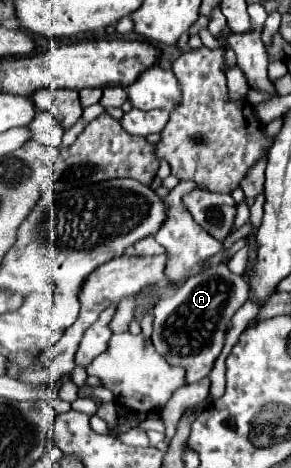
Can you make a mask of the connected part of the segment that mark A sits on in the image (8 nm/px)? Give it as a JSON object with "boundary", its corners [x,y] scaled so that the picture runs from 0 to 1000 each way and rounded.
{"boundary":[[[759,562],[656,592],[595,630],[560,635],[526,656],[526,741],[581,780],[636,788],[636,818],[670,818],[725,797],[732,771],[759,754],[794,677],[856,635],[849,622],[835,588],[787,583],[780,566]]]}

